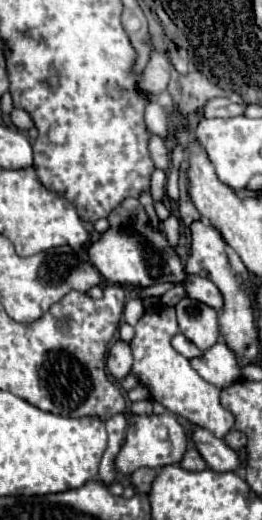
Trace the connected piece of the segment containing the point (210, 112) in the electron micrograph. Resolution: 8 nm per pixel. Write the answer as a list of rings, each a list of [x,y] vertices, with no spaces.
[[[211,98],[205,108],[203,108],[203,116],[207,118],[229,118],[229,116],[241,116],[243,114],[243,106],[233,104],[229,98]]]

